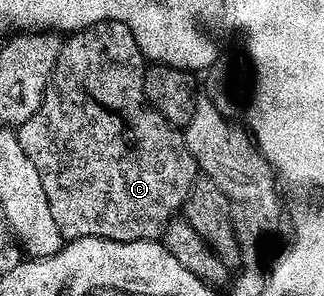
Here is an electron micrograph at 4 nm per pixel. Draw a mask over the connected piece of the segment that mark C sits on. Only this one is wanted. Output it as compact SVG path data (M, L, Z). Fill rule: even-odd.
M98 22L94 26L85 26L83 30L75 30L63 41L60 56L56 60L52 76L48 79L40 108L36 108L36 112L23 126L17 127L20 148L24 150L24 156L28 156L28 160L36 166L36 172L40 172L40 184L44 184L44 196L47 197L52 217L63 239L107 238L117 242L136 240L153 242L161 239L172 219L185 207L194 182L200 177L196 160L192 152L188 152L185 133L170 123L159 110L151 108L150 103L147 102L142 91L142 77L145 74L146 66L142 49L136 44L132 32L122 22Z

